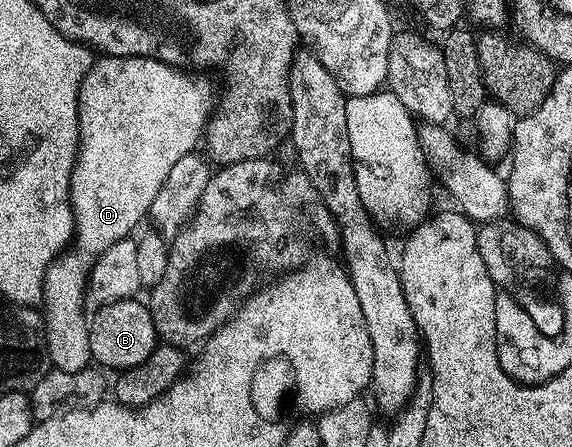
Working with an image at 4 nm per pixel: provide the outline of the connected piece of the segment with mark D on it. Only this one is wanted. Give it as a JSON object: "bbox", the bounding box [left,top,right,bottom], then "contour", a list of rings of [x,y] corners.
{"bbox":[41,55,212,372],"contour":[[[102,55],[91,64],[86,72],[86,78],[82,80],[82,86],[78,92],[78,157],[74,161],[74,170],[70,176],[70,210],[74,212],[74,231],[72,244],[65,251],[55,257],[54,262],[48,267],[44,287],[42,288],[41,304],[44,308],[44,320],[46,322],[46,342],[50,352],[50,364],[60,371],[76,372],[89,366],[92,358],[90,355],[90,321],[88,313],[86,317],[86,305],[88,306],[88,286],[90,283],[90,272],[100,255],[112,247],[112,243],[120,243],[120,239],[131,236],[134,228],[149,214],[156,193],[164,184],[164,179],[168,176],[168,171],[172,170],[177,162],[184,156],[193,154],[199,148],[204,137],[206,122],[212,113],[212,104],[206,98],[206,93],[202,90],[202,85],[198,81],[193,81],[189,72],[176,69],[174,66],[157,61],[151,57],[111,57]]]}

